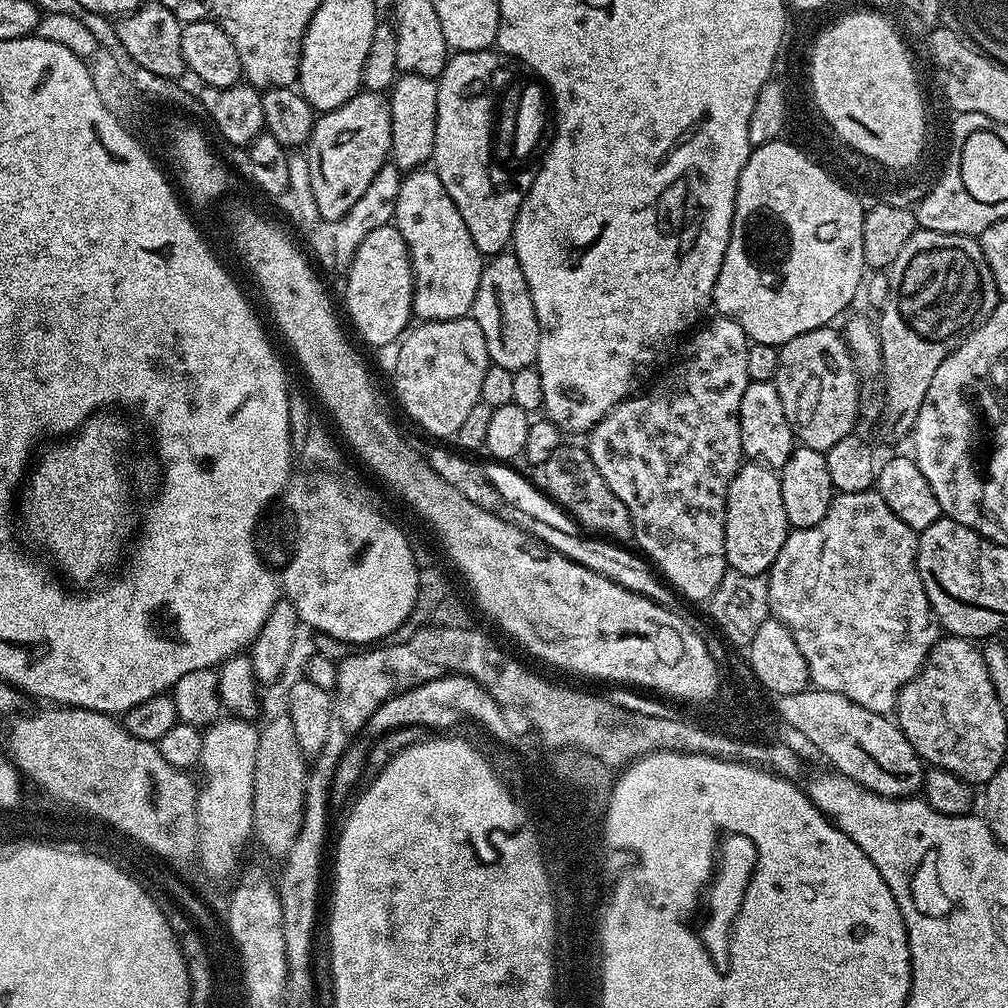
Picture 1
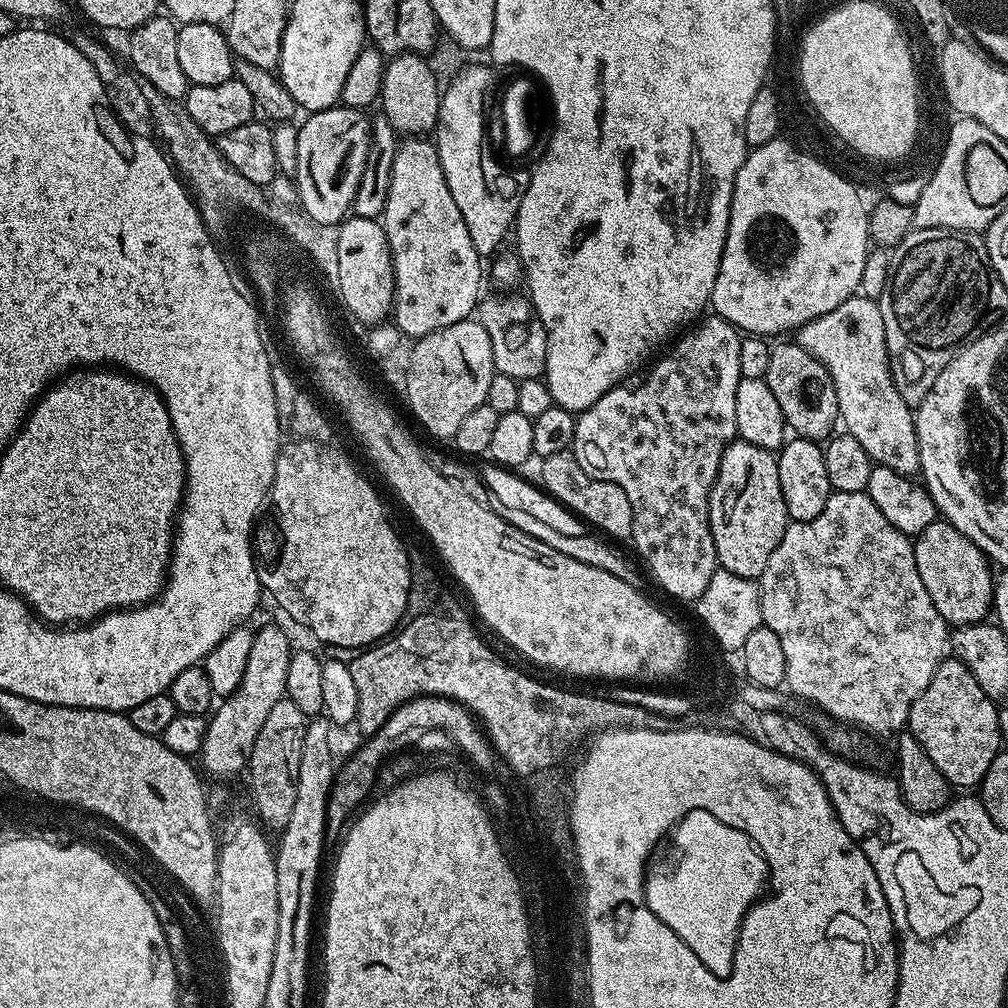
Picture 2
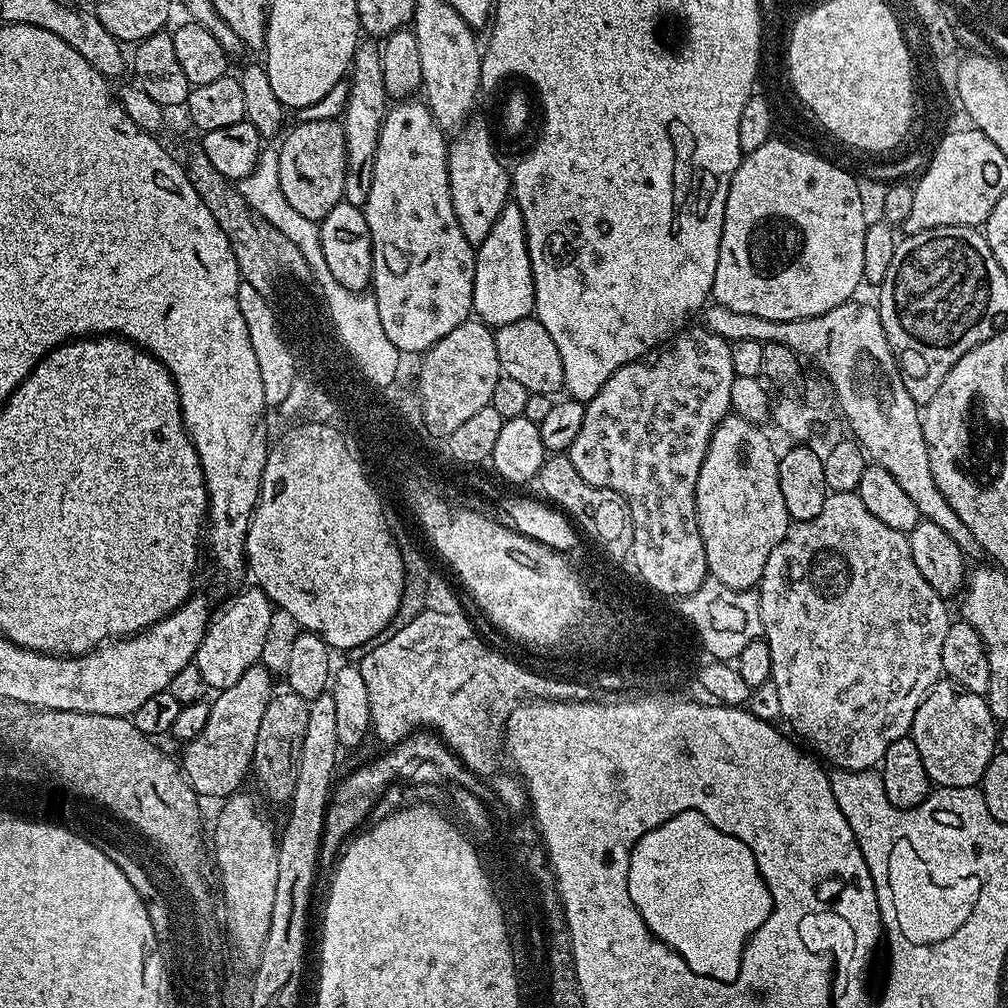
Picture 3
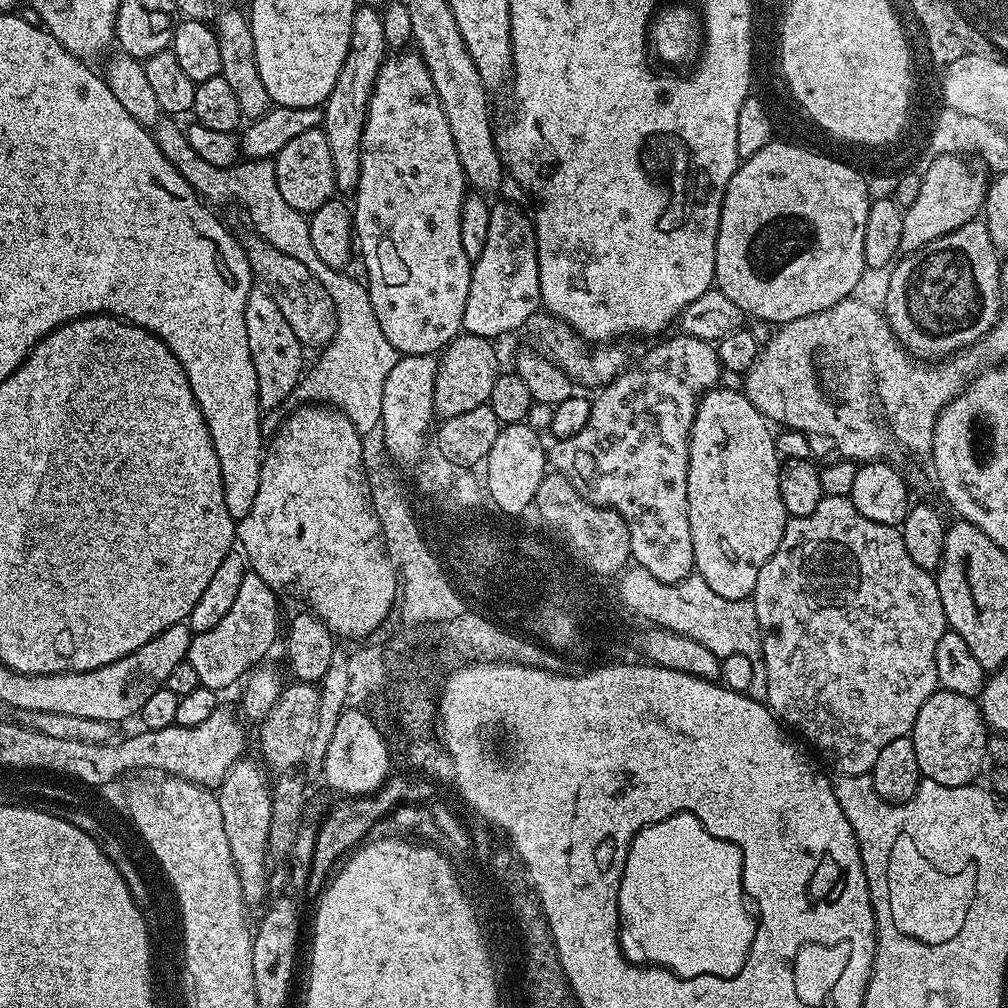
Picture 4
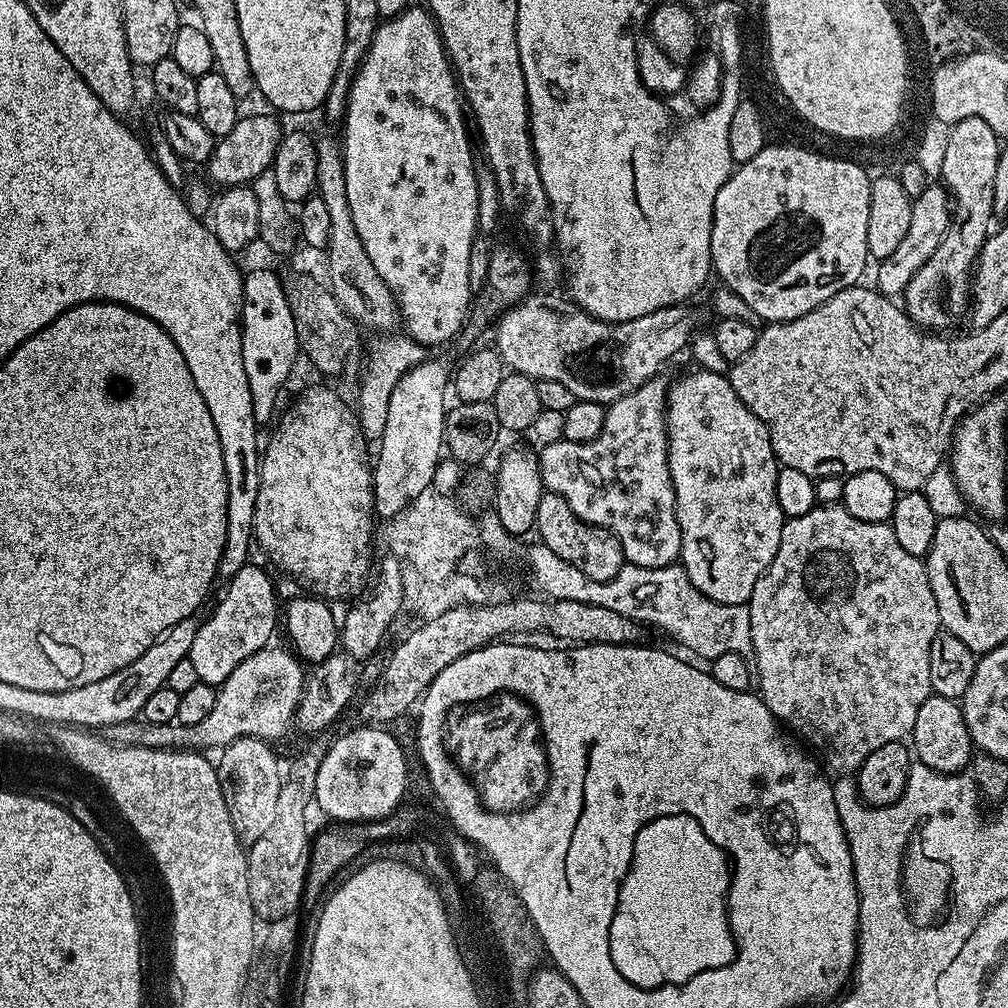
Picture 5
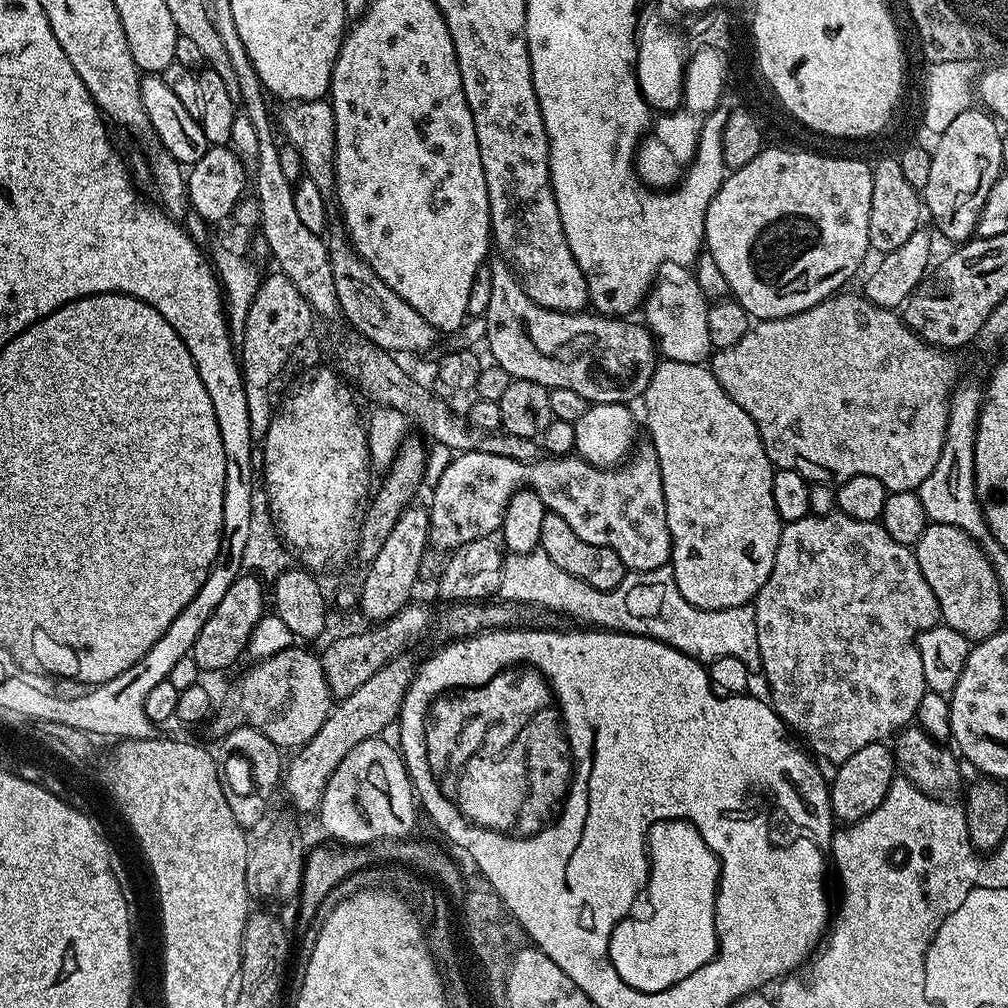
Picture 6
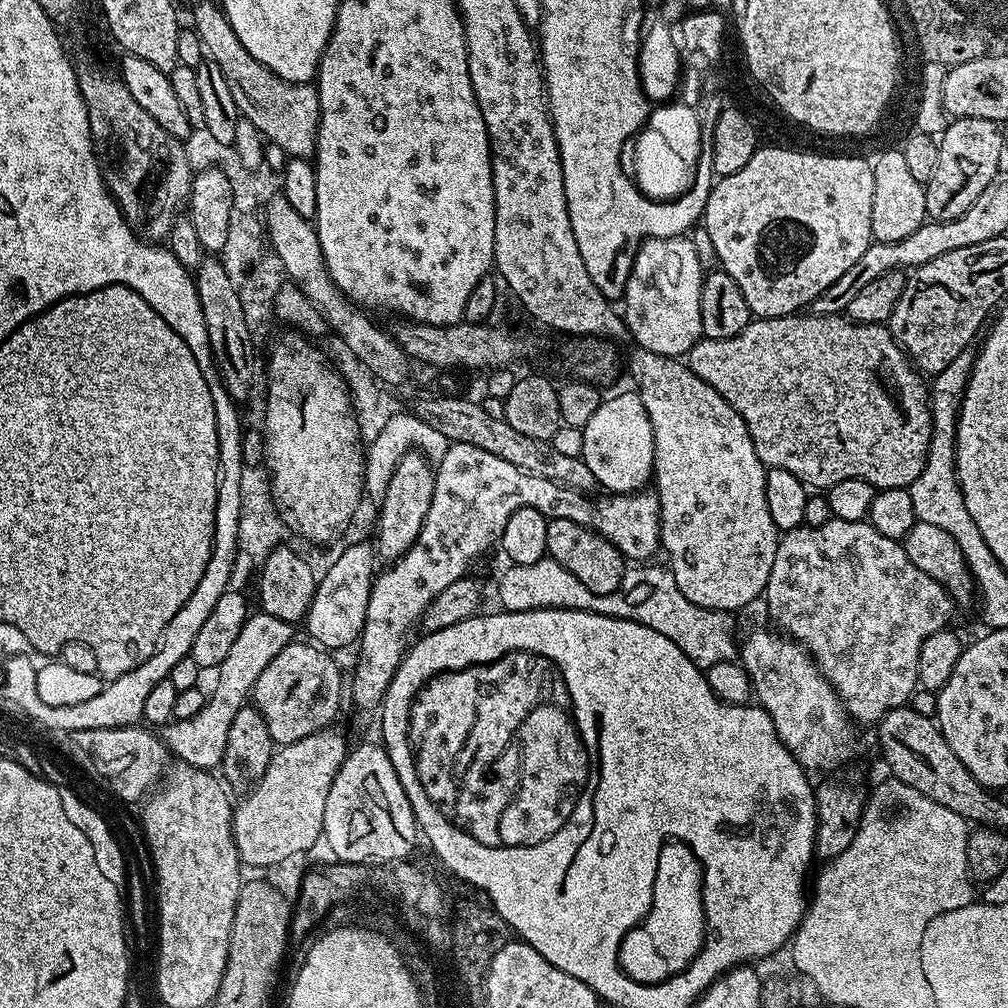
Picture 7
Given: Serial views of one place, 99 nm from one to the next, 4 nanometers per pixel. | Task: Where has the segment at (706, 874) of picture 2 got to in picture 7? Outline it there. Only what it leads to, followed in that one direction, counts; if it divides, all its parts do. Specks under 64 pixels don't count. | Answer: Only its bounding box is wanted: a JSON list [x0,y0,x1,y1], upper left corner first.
[619,842,705,984]

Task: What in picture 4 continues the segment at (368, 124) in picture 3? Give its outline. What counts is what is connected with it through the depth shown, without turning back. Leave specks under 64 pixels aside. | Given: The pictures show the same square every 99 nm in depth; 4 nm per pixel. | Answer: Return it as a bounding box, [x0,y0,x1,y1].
[322,3,390,194]

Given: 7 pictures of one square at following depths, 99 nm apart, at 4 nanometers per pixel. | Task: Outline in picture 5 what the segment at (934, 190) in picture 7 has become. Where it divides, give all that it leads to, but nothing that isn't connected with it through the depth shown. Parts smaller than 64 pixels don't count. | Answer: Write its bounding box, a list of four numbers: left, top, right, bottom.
[902,117,1002,330]

